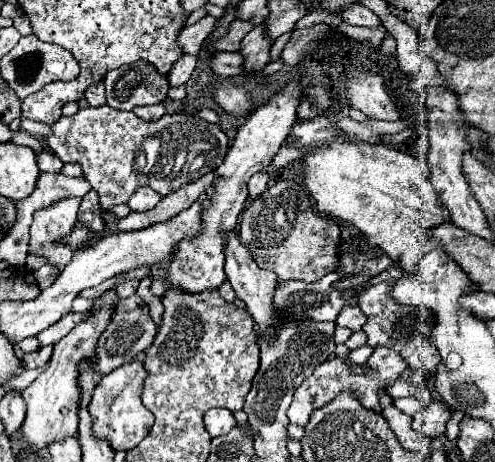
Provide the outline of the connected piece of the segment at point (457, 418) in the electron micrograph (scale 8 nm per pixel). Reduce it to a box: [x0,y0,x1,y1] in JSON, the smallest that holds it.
[447,411,465,444]

